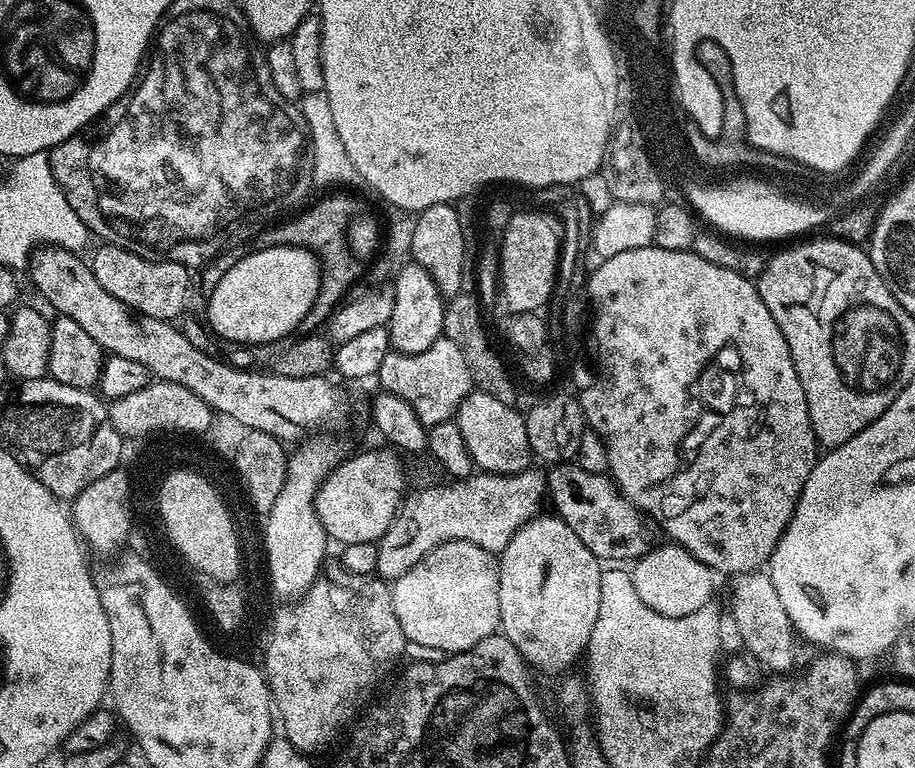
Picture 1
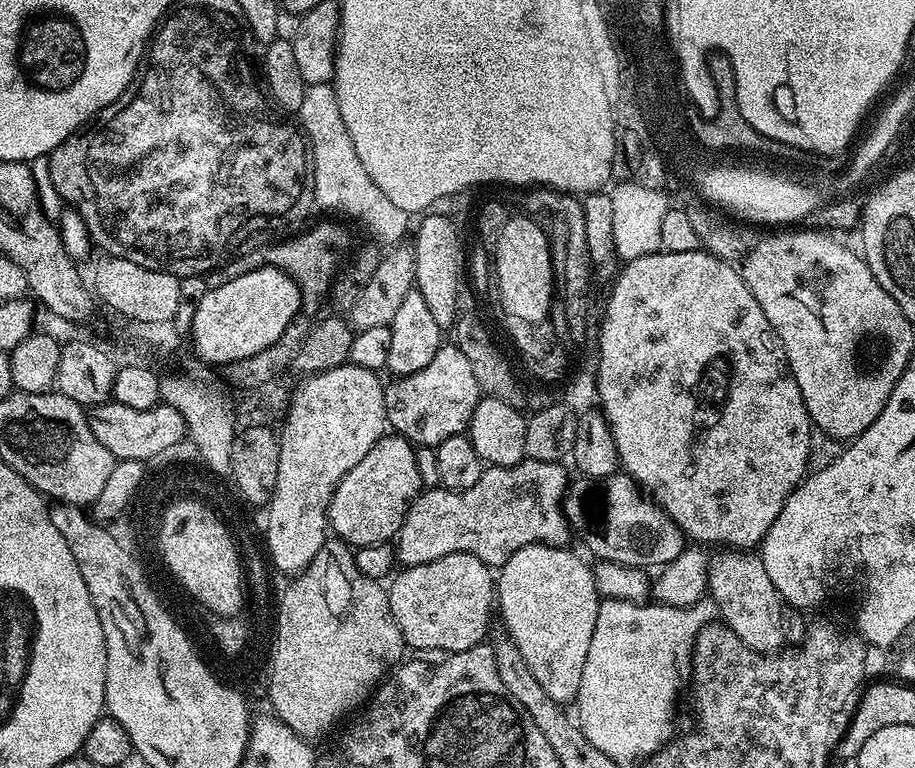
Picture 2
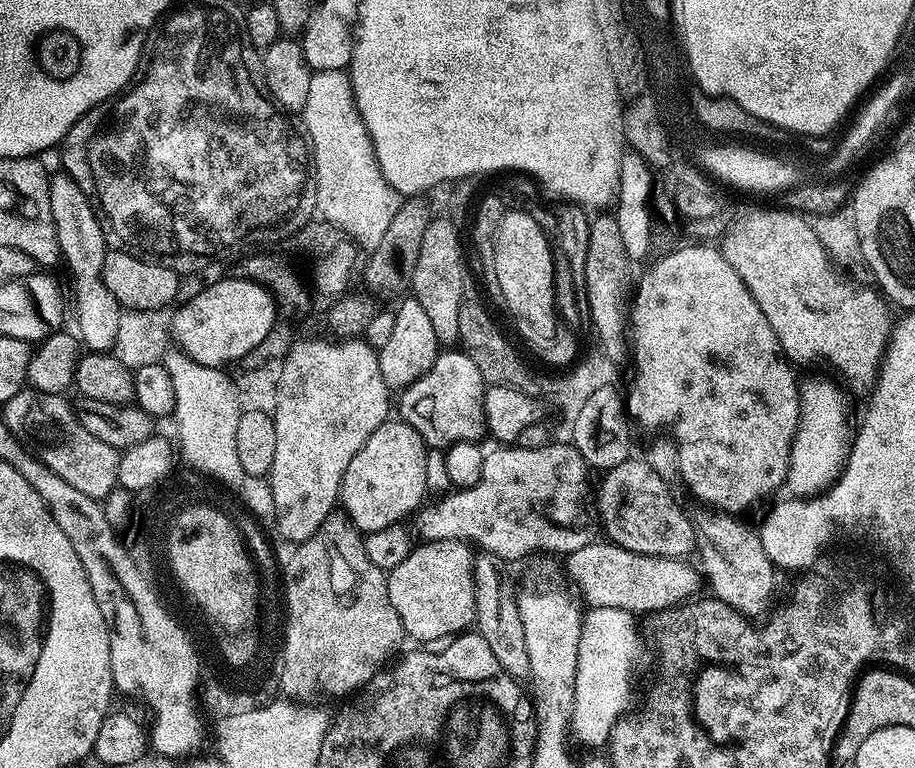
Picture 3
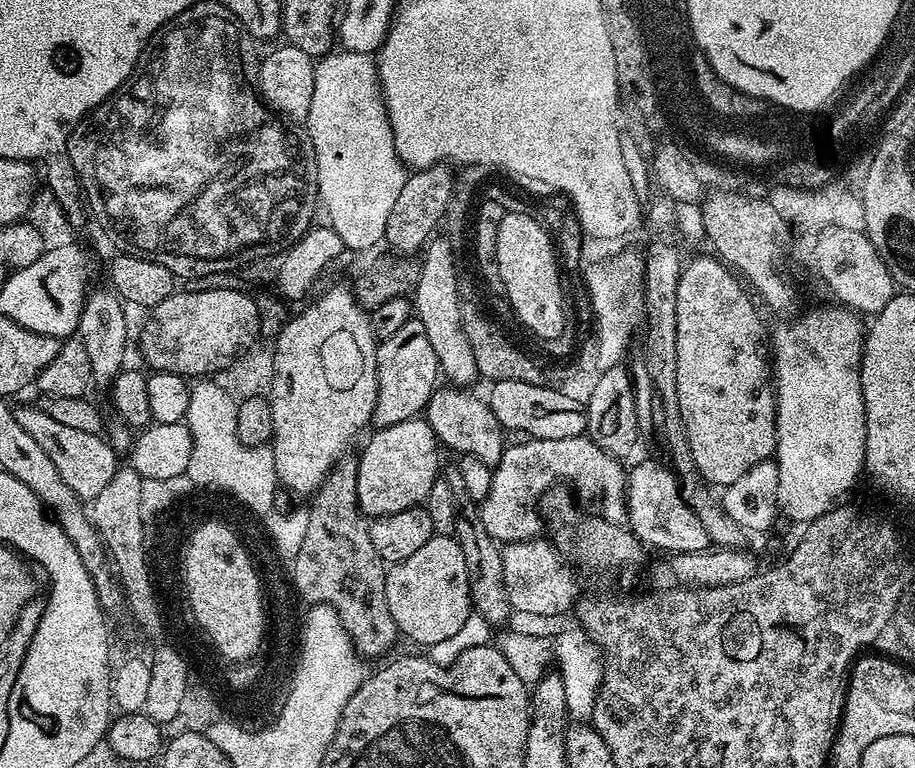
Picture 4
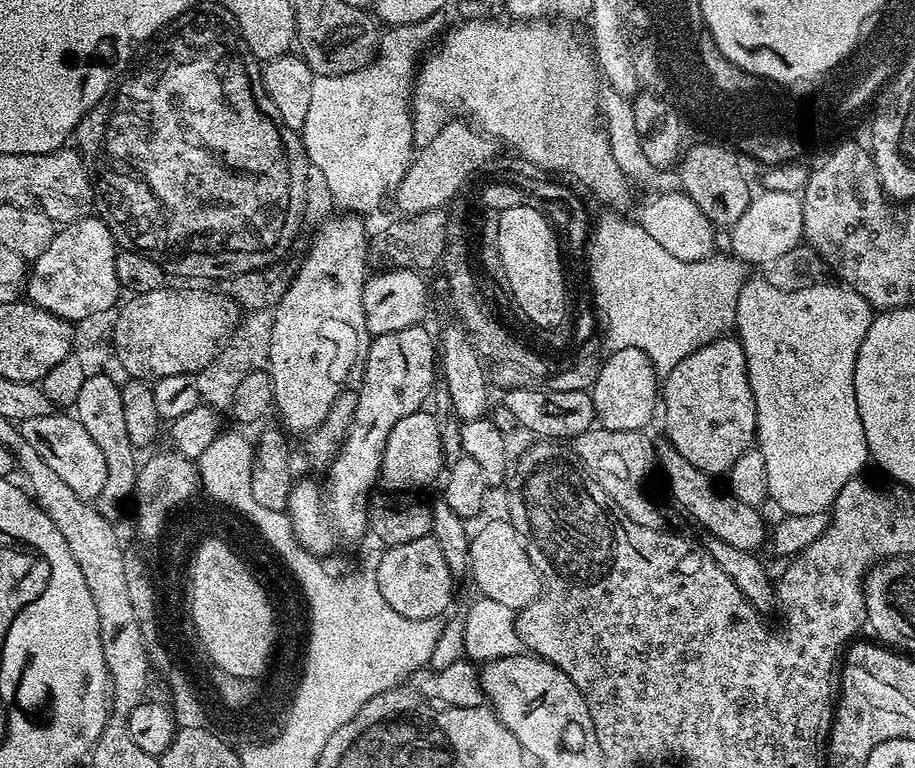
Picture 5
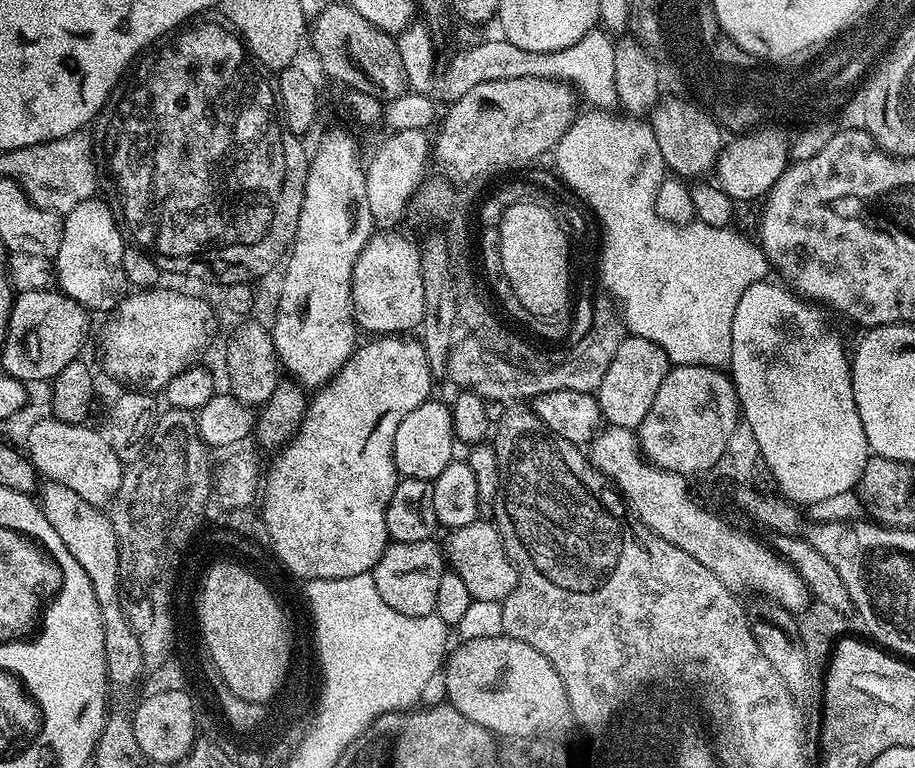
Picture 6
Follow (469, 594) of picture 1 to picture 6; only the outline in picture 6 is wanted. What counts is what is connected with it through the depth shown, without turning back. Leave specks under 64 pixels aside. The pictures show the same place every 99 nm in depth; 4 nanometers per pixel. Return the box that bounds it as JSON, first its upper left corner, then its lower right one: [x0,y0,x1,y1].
[371,539,446,616]

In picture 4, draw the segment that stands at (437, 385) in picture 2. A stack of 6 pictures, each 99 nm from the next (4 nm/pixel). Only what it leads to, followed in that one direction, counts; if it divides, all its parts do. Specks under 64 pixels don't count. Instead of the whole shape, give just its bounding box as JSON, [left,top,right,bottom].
[426,386,505,465]

